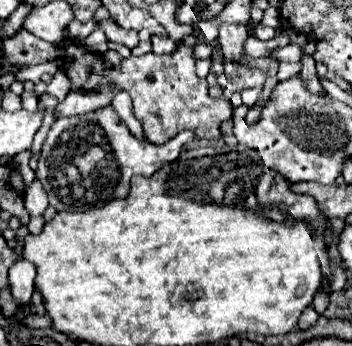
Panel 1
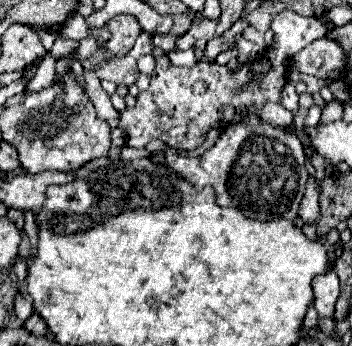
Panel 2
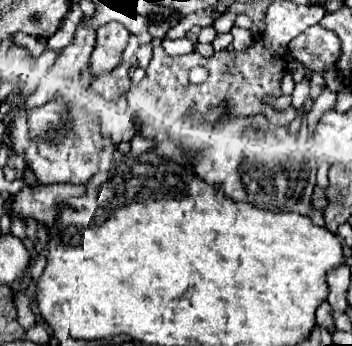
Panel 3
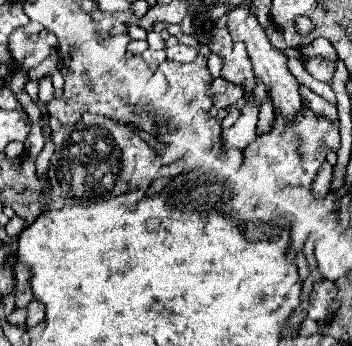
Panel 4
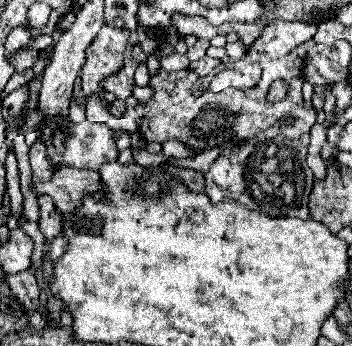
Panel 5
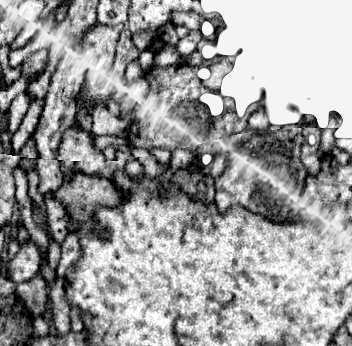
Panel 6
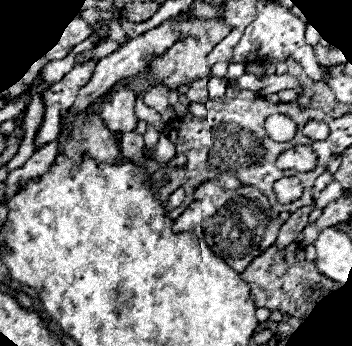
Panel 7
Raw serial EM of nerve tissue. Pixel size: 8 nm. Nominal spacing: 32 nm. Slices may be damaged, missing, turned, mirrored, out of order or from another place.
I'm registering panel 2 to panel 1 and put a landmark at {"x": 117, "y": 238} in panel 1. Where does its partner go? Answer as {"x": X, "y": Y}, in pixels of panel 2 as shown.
{"x": 228, "y": 248}

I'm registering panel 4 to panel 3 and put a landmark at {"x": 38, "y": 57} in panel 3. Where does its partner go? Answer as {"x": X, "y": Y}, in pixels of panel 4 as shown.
{"x": 301, "y": 62}

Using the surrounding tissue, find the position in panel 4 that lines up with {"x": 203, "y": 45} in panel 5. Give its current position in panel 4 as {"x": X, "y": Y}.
{"x": 152, "y": 37}

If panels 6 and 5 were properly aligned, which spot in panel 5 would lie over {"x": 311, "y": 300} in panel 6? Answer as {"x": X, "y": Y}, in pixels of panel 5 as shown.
{"x": 303, "y": 293}

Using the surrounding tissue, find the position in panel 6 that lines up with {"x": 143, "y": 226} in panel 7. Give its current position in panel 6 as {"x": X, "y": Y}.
{"x": 195, "y": 231}

